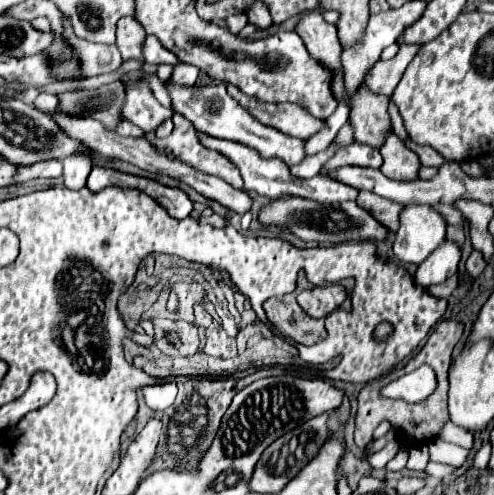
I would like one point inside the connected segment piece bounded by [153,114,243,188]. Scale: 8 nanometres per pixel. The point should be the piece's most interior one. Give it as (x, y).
(182, 143)

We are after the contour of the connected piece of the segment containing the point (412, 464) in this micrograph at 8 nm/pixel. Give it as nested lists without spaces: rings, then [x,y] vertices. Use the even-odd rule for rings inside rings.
[[[417,446],[415,450],[409,452],[409,468],[411,470],[425,470],[429,462],[429,448],[427,446]]]

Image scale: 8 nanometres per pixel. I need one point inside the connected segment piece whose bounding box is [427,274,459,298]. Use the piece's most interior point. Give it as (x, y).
(444, 290)

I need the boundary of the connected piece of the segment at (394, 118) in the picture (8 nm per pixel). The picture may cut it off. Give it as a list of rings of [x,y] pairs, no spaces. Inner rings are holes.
[[[389,100],[388,112],[394,132],[399,136],[399,138],[401,138],[401,140],[403,140],[403,142],[406,142],[407,132],[405,130],[403,120],[399,114],[398,108],[391,100]]]

